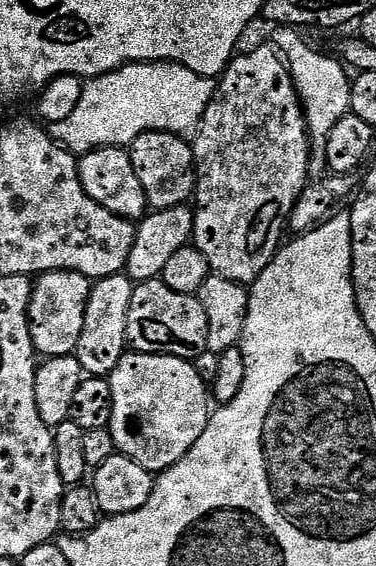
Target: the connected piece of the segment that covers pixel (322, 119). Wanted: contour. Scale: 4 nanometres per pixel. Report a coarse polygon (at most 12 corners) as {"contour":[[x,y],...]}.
{"contour":[[297,28],[271,42],[308,123],[309,172],[328,171],[330,129],[352,110],[339,58],[315,51]]}

